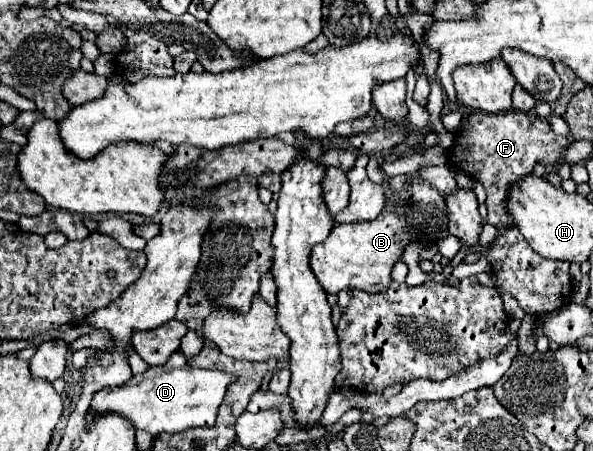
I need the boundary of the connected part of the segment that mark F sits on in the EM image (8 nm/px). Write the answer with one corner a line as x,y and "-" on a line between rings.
518,109
502,111
502,113
482,113
474,111
462,121
462,129
456,135
456,143
450,151
450,163
468,175
476,177
486,193
486,207
490,225
498,225
498,229
508,225
508,217
504,211
506,189
512,181
528,175
536,161
544,165
556,165
562,159
562,153
568,145
568,137
560,137
552,131
546,119
536,117
534,113
522,113

